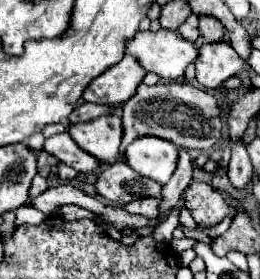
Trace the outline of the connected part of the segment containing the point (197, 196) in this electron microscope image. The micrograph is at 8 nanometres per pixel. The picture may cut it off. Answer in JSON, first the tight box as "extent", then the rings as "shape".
{"extent":[186,178,234,226],"shape":[[[194,178],[186,188],[186,208],[200,226],[214,226],[226,216],[234,214],[234,208],[222,198],[222,194],[208,182]]]}

